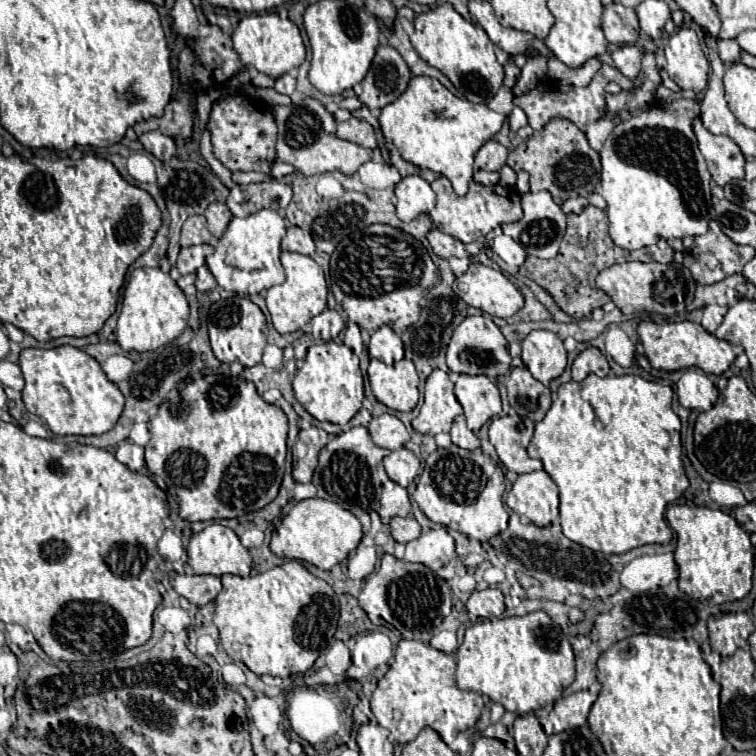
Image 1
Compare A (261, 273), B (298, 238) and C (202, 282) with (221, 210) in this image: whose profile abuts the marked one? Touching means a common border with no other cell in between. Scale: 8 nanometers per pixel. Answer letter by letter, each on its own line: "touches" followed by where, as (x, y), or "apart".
A: touches (226, 228)
B: apart
C: apart

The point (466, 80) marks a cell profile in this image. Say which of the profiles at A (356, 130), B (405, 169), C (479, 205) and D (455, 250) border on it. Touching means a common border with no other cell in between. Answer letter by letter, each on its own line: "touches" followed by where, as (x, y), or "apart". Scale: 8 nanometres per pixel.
A: apart
B: apart
C: apart
D: apart

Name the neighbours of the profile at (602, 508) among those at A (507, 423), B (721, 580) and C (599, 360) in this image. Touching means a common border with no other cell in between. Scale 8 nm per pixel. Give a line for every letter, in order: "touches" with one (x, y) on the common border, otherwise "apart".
A: touches (528, 445)
B: touches (665, 517)
C: touches (594, 374)

